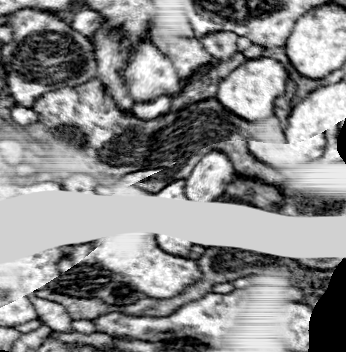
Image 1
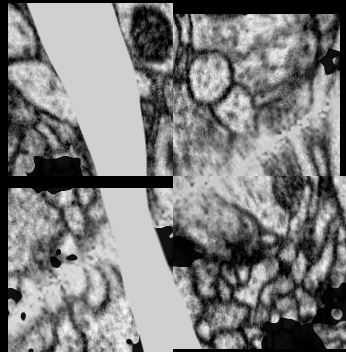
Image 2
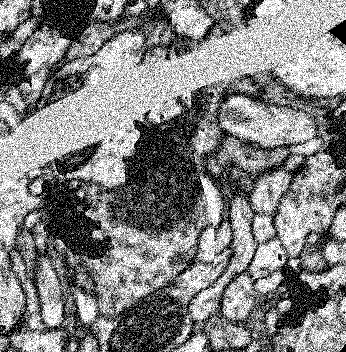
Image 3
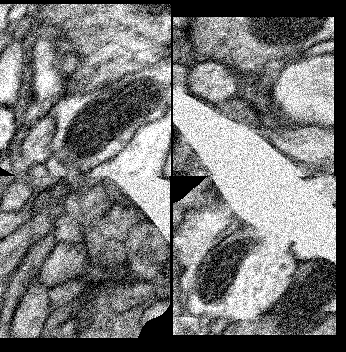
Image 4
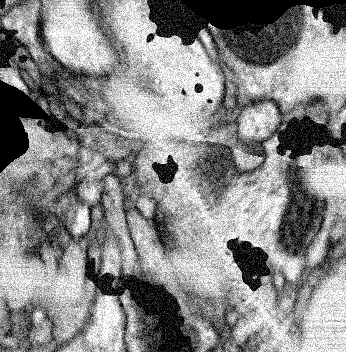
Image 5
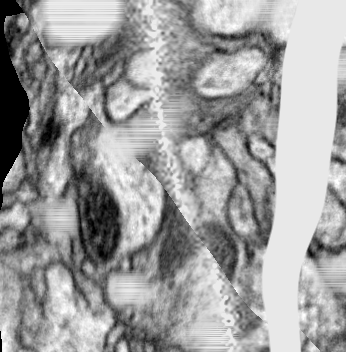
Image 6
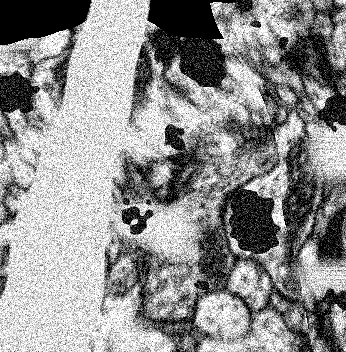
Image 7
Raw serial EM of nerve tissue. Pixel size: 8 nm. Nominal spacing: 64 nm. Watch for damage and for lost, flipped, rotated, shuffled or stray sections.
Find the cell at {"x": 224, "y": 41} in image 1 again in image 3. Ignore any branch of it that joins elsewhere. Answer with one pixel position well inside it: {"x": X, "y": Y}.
{"x": 267, "y": 192}

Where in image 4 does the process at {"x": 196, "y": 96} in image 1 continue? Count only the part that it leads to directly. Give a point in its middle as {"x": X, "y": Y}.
{"x": 78, "y": 177}

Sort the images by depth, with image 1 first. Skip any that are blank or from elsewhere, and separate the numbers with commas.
1, 6, 3, 4, 5, 7, 2

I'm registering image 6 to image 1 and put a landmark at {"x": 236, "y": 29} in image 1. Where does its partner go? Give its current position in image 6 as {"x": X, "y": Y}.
{"x": 272, "y": 95}

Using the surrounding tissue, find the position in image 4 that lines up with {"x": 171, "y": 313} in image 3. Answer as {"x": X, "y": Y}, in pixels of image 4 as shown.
{"x": 153, "y": 93}

